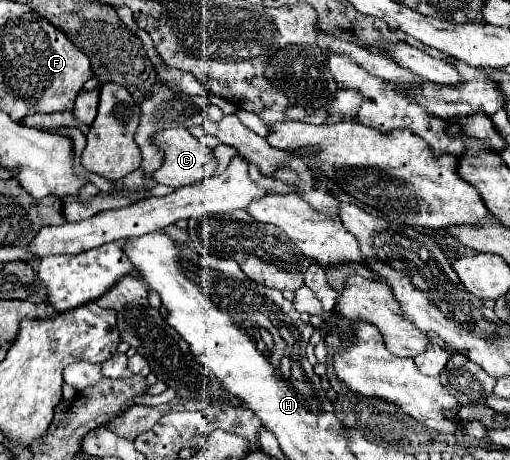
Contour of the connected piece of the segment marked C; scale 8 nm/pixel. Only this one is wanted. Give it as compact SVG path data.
M168 128L160 130L154 136L154 144L166 152L166 160L160 170L154 172L154 180L158 184L166 184L170 188L182 188L186 184L194 184L198 180L206 180L212 176L212 170L216 170L218 162L210 148L206 148L200 140L196 140L186 128Z

